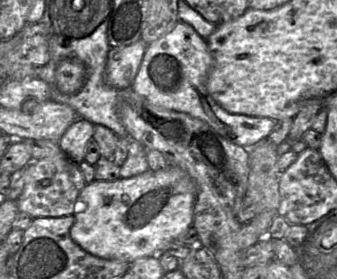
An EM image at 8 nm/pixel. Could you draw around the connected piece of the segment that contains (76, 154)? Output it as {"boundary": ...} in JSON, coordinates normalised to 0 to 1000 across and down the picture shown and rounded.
{"boundary":[[[228,423],[169,509],[181,541],[226,588],[249,573],[258,509],[276,491],[279,444]]]}

